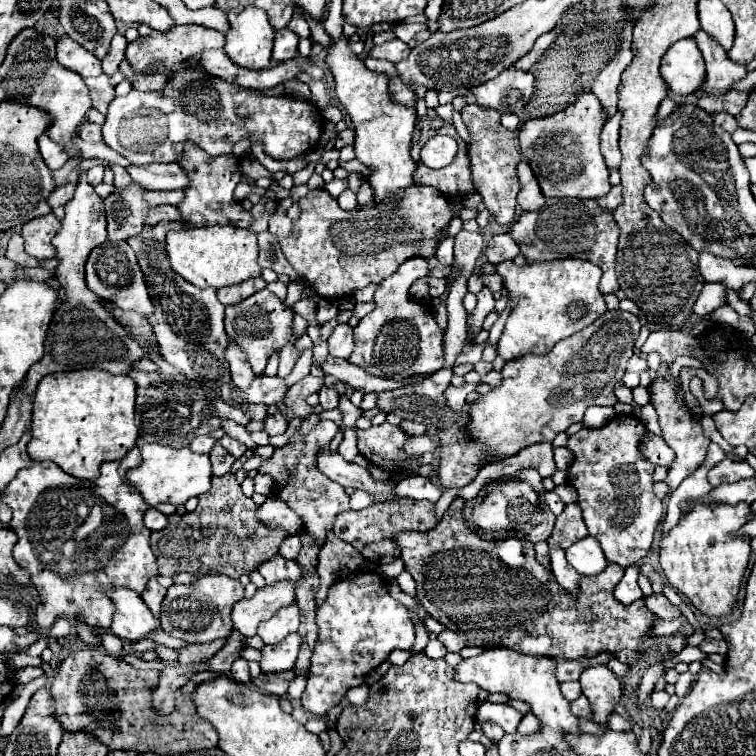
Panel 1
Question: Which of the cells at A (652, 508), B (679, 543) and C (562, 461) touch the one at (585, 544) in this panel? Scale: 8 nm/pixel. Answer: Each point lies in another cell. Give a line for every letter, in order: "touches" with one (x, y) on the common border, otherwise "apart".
A: touches (600, 546)
B: apart
C: apart

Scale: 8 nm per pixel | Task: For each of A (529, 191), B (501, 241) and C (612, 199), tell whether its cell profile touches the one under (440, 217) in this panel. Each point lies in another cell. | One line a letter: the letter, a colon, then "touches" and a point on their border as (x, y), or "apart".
A: apart
B: apart
C: apart

